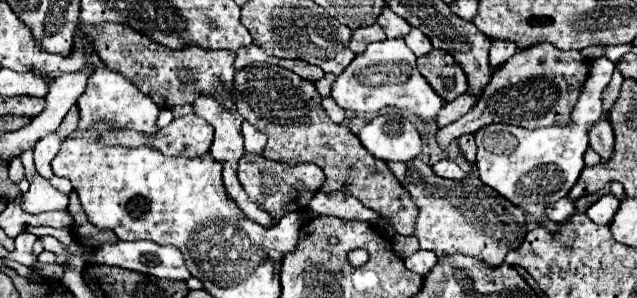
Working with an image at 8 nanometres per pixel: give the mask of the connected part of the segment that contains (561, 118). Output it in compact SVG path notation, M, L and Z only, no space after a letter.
M539 43L529 47L529 51L515 53L503 67L495 71L487 87L483 89L479 101L471 111L459 117L455 123L439 129L437 143L445 149L453 139L475 133L489 123L509 123L525 129L537 129L547 125L569 125L571 111L581 95L581 87L589 77L591 61L581 55L581 51L559 51L551 43Z

